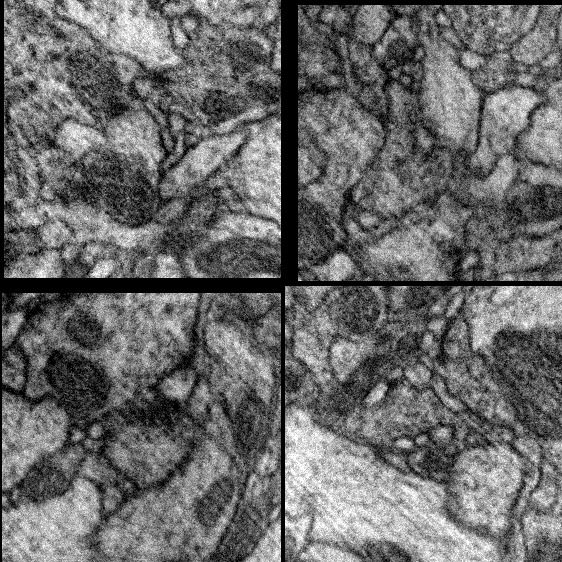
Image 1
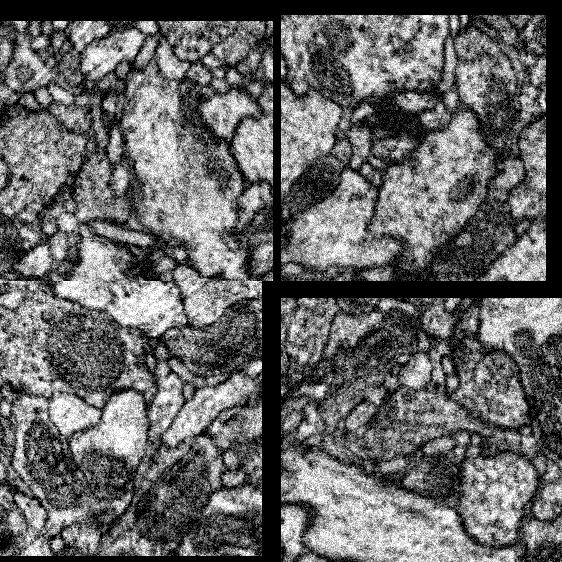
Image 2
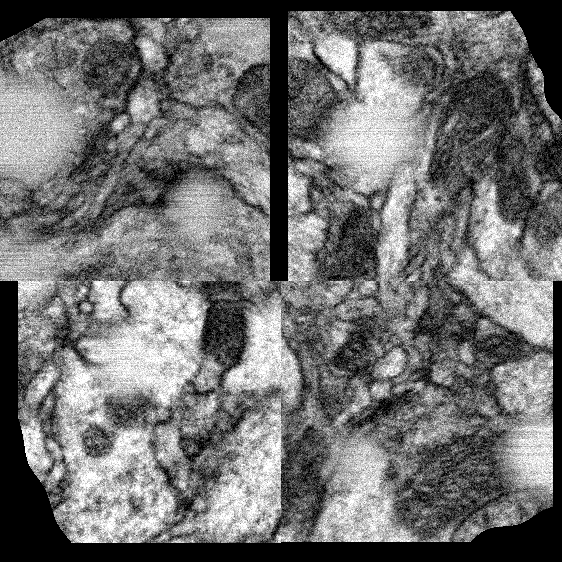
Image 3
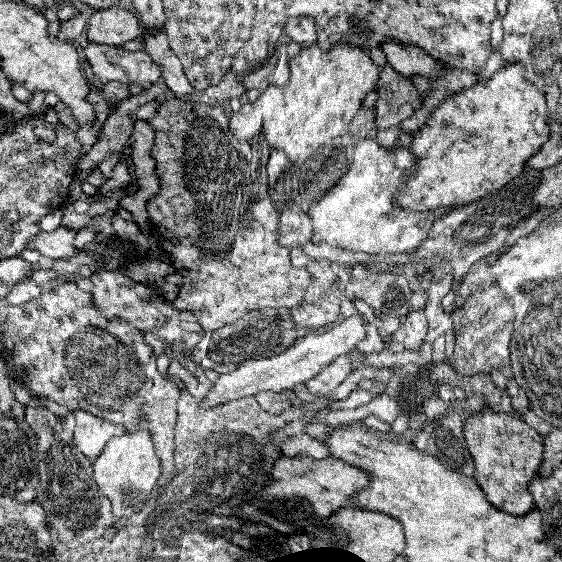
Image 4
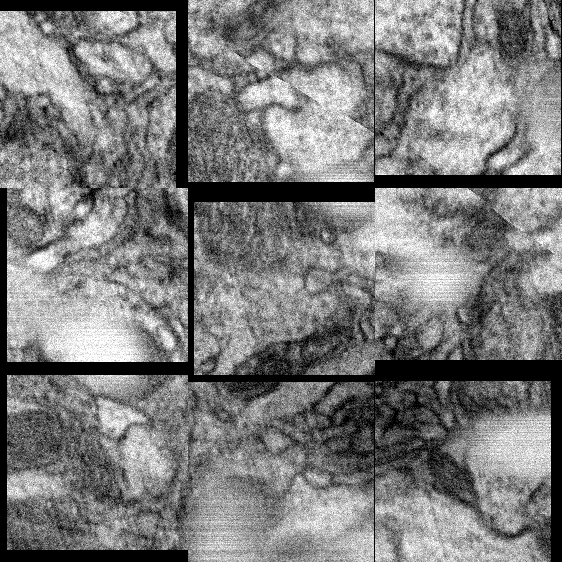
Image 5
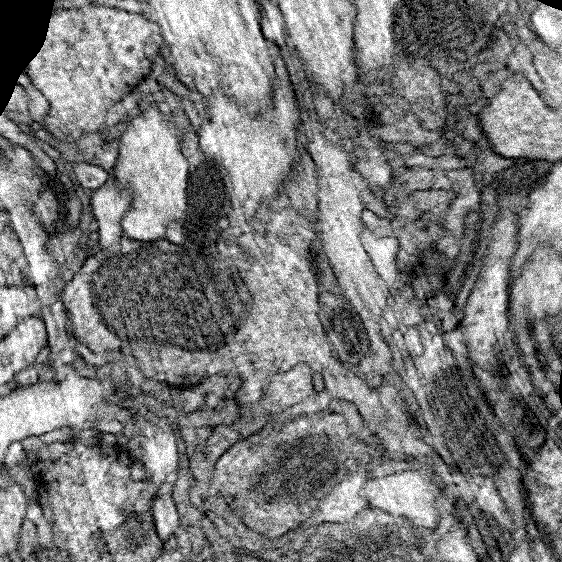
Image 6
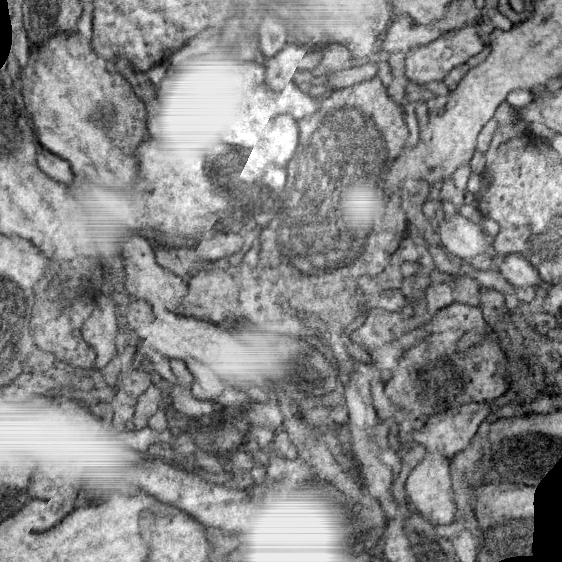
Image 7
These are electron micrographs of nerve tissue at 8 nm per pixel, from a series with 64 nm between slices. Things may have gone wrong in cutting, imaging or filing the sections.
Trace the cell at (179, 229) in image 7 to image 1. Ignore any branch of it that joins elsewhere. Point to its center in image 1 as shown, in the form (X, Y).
(30, 540)

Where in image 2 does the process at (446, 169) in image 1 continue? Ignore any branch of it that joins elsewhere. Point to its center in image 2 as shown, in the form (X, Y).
(96, 200)

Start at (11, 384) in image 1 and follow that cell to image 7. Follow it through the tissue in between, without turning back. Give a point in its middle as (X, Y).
(272, 33)

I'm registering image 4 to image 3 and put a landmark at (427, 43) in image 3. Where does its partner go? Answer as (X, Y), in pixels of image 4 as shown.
(111, 514)

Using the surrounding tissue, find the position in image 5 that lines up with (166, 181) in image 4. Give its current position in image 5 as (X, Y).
(158, 170)

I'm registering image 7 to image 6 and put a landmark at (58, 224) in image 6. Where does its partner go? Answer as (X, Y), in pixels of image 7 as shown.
(316, 48)

